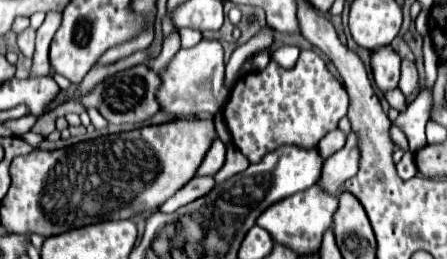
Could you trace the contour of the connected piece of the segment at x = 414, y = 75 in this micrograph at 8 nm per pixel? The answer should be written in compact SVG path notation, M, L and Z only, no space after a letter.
M408 59L402 61L400 91L404 93L404 97L410 97L410 95L414 95L414 93L420 91L420 77L418 77L418 69L416 69L414 61L408 61Z

